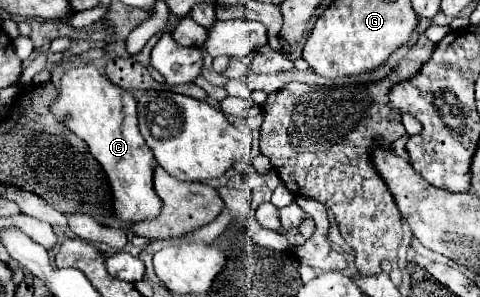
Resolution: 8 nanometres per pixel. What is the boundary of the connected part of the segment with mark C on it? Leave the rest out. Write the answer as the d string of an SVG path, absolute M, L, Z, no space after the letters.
M92 62L78 64L64 72L58 98L50 104L50 112L54 112L54 118L70 132L82 138L92 156L102 164L112 186L114 212L120 220L138 222L160 214L162 204L152 186L156 160L138 132L136 98L130 92L102 76Z

